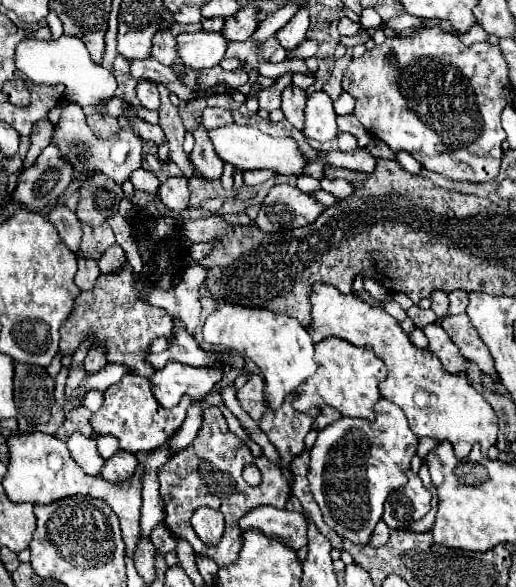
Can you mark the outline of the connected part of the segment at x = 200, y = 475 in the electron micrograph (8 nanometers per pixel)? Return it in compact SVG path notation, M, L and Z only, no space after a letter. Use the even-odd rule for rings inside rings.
M211 407L203 413L203 423L195 441L189 447L171 455L171 459L159 469L159 483L161 483L161 499L165 503L165 525L171 529L173 535L189 541L195 553L211 557L219 567L231 565L231 561L235 561L235 557L239 555L239 549L243 545L239 517L243 517L243 513L259 505L271 505L271 507L283 509L291 491L291 485L285 479L281 467L269 461L267 457L255 459L249 447L229 431L217 407ZM245 465L255 465L261 471L263 483L259 487L249 487L243 481L241 473ZM197 507L211 507L223 513L225 533L217 545L207 547L195 535L189 519Z

